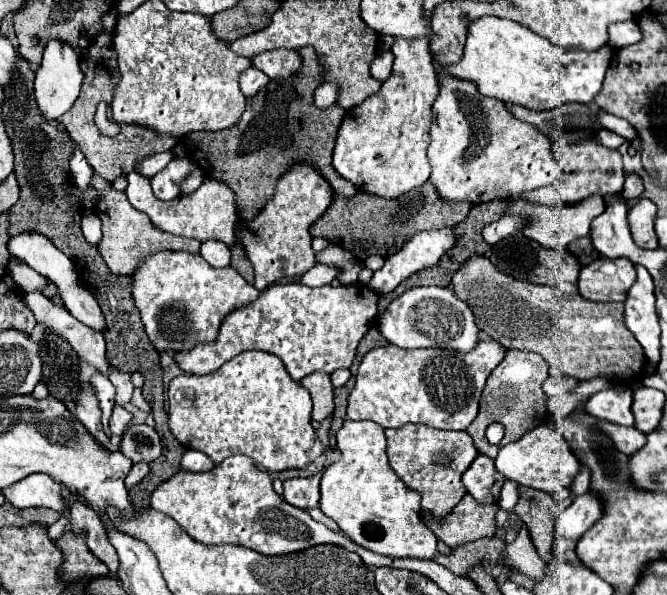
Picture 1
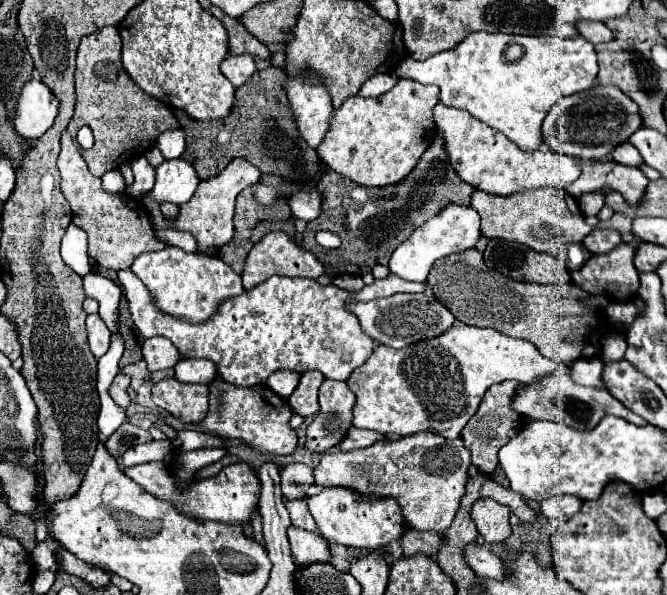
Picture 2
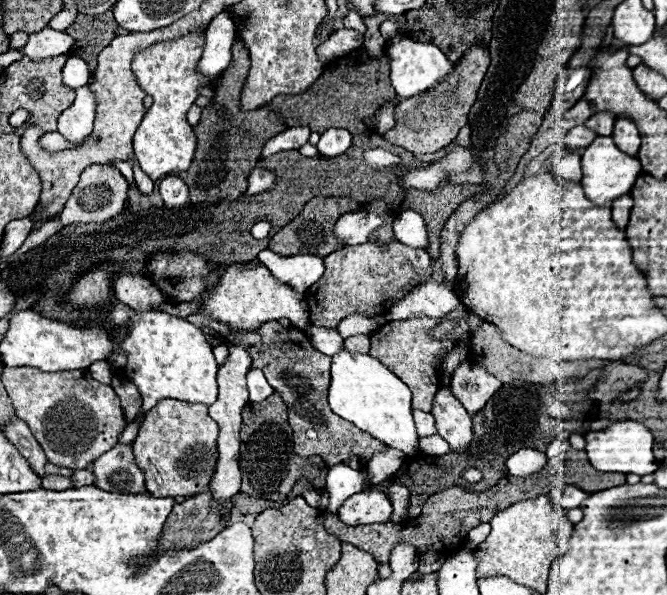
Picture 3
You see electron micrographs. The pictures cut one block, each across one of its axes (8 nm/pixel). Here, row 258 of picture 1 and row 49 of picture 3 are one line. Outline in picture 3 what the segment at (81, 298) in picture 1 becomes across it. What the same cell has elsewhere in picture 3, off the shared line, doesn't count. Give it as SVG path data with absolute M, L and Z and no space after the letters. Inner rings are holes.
M44 28L40 32L34 32L28 36L28 42L24 48L24 54L28 58L52 58L58 55L67 54L74 43L74 39L65 32L53 30L52 28Z

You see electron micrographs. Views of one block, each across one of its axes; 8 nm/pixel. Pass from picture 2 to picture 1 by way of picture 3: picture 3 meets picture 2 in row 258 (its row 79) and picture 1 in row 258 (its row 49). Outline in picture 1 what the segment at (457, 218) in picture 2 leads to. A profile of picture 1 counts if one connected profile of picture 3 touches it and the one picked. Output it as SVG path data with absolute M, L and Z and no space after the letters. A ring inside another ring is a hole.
M440 228L412 236L402 246L402 250L386 258L386 264L374 272L372 280L366 286L378 296L386 296L416 270L434 266L440 256L454 246L454 240L456 236L452 228Z

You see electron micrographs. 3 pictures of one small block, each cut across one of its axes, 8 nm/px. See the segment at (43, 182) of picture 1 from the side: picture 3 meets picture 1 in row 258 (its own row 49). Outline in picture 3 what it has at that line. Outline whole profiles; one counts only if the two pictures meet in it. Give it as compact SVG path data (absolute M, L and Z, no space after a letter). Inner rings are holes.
M110 10L104 14L94 14L94 16L78 14L76 22L66 32L74 38L74 46L70 54L86 60L90 72L96 72L98 54L104 50L104 46L108 46L112 38L128 34L128 30L116 24Z

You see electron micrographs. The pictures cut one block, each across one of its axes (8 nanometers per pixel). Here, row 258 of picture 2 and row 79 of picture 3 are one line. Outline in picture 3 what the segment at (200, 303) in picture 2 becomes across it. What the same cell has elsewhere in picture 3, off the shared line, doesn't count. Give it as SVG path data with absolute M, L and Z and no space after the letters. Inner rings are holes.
M190 32L186 36L168 42L156 42L148 50L138 52L132 60L132 72L136 76L136 82L140 82L144 92L154 98L154 104L144 114L134 134L136 158L142 170L152 180L158 180L168 174L180 174L188 170L192 162L196 136L192 126L186 122L186 112L200 96L200 88L216 90L220 86L220 74L206 76L198 72L198 62L202 58L204 46L206 46L206 36L200 32Z

